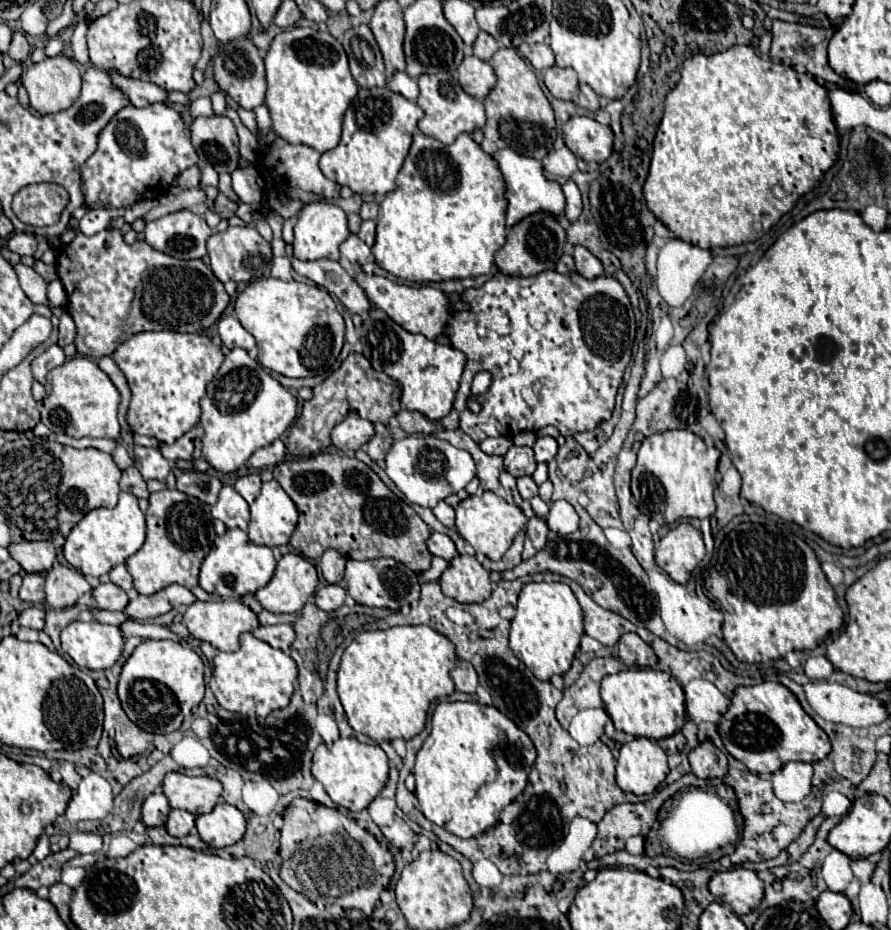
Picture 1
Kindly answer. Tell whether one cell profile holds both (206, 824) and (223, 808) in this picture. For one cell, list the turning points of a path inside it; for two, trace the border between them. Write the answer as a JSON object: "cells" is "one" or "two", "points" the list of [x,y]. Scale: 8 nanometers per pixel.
{"cells":"one","points":[[216,818]]}

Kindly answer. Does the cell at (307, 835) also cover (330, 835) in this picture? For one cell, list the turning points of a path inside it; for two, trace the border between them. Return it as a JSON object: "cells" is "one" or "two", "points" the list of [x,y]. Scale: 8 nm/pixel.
{"cells":"one","points":[[318,841]]}

